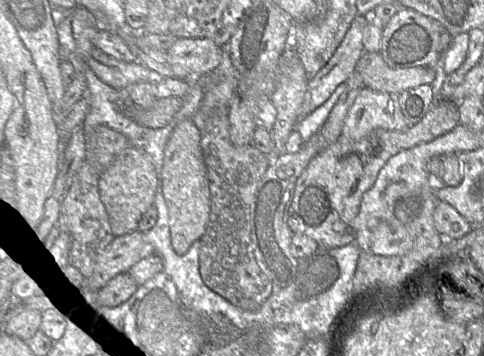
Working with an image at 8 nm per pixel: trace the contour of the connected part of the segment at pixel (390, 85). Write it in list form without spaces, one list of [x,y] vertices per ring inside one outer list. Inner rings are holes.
[[[364,52],[355,71],[362,77],[364,88],[385,93],[401,93],[420,85],[430,85],[435,79],[432,67],[393,69],[379,52]]]

